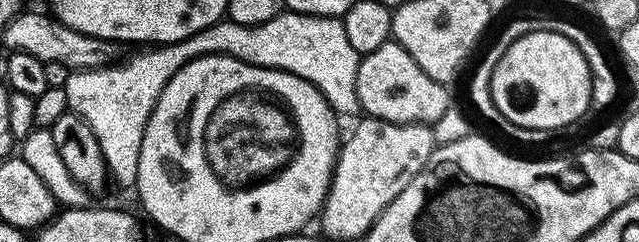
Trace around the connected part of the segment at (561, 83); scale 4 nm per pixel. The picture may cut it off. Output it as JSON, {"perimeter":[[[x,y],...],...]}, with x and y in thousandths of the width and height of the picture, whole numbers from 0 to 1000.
{"perimeter":[[[840,124],[806,165],[775,264],[767,331],[767,393],[775,442],[803,517],[825,533],[865,533],[878,545],[883,521],[903,504],[925,455],[926,314],[912,215],[886,145],[872,128]]]}

